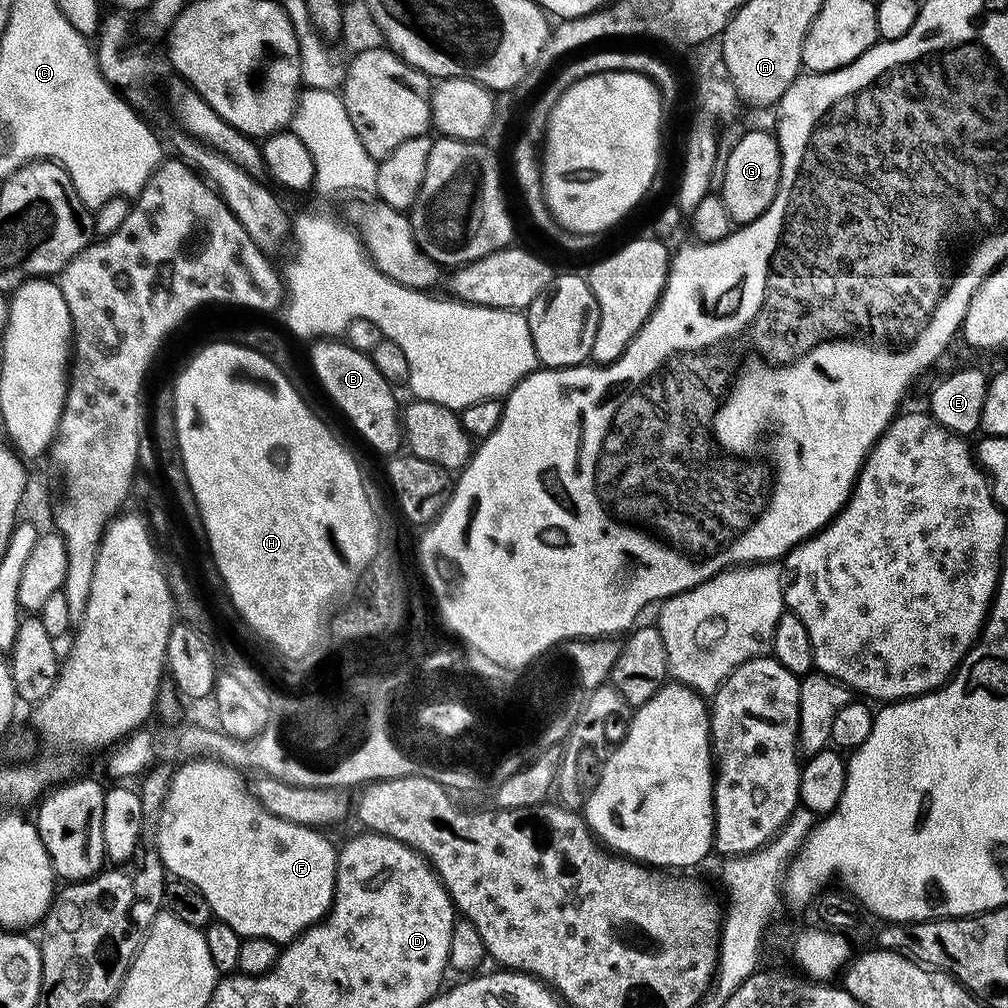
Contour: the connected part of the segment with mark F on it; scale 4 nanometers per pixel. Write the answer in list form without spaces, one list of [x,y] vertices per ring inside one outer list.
[[[197,758],[181,763],[175,769],[169,783],[169,792],[165,794],[164,805],[161,806],[161,810],[154,820],[156,822],[154,847],[161,856],[161,862],[164,863],[165,869],[175,879],[183,880],[186,884],[192,884],[196,891],[206,898],[210,912],[216,915],[213,917],[219,923],[230,925],[242,938],[245,936],[261,936],[262,938],[270,938],[276,944],[283,946],[295,940],[305,928],[319,924],[327,916],[328,910],[332,906],[332,895],[336,893],[336,853],[338,848],[335,843],[332,845],[323,836],[323,831],[308,828],[305,824],[286,822],[282,818],[270,814],[270,810],[262,807],[259,800],[250,791],[249,785],[247,788],[240,776],[243,776],[241,769],[234,768],[230,764],[224,764],[221,760]]]

